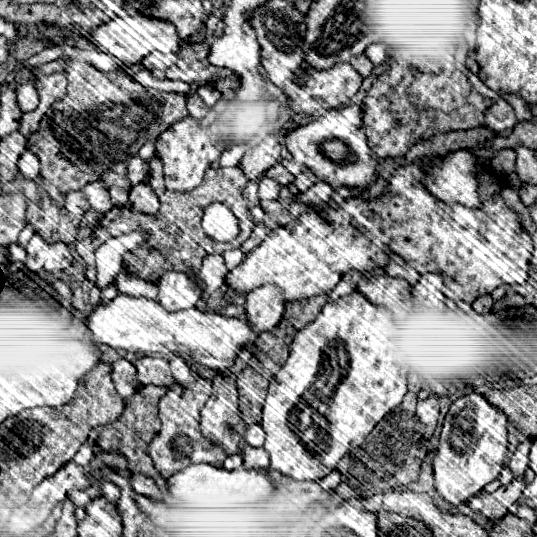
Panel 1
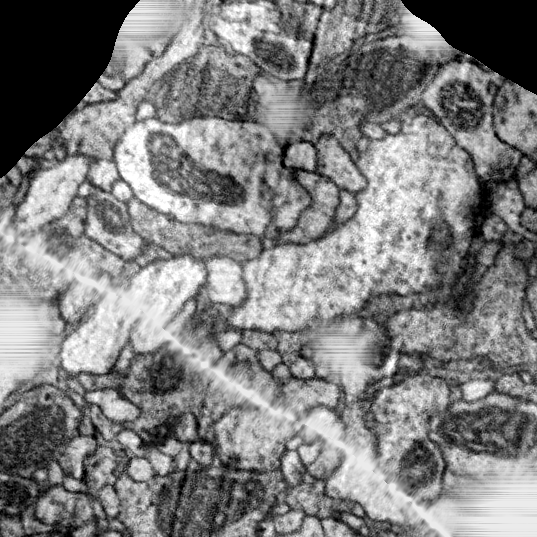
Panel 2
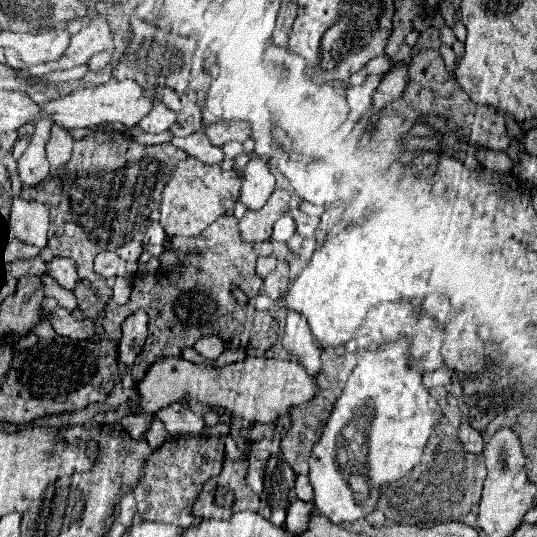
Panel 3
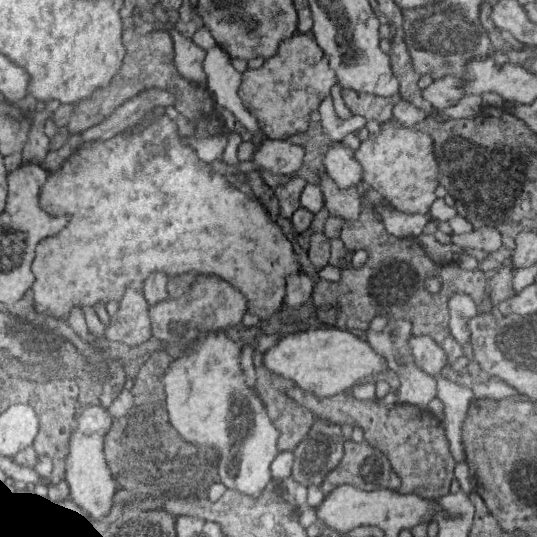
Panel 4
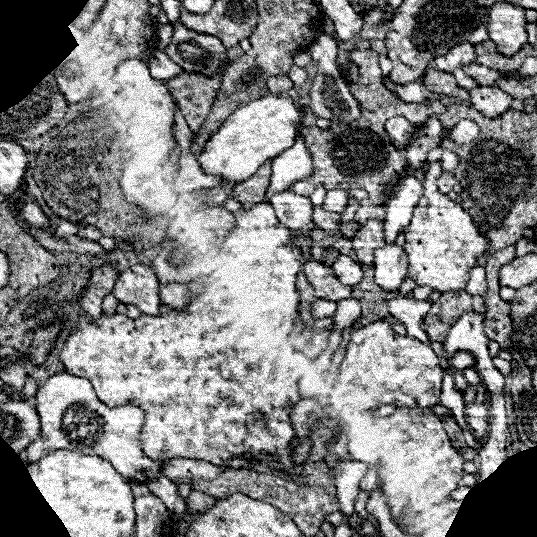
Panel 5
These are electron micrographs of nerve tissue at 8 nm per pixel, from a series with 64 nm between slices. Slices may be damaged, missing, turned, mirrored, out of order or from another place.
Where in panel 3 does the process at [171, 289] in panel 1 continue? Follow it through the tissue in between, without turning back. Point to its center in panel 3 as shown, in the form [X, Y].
[211, 347]

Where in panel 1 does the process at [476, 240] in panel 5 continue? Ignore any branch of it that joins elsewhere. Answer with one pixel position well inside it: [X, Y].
[186, 150]

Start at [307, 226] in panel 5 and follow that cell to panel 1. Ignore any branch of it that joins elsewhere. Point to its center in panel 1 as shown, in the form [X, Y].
[266, 305]

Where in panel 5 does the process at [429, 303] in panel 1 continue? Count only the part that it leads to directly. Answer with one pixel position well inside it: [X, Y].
[137, 285]

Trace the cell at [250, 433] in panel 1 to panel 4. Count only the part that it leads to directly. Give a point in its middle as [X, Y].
[281, 468]

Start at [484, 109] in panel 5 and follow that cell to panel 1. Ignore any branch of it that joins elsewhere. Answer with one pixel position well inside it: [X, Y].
[31, 192]

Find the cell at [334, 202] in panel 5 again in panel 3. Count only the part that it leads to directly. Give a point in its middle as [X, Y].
[264, 266]

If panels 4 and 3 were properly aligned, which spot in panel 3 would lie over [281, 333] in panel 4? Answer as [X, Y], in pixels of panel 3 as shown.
[310, 362]

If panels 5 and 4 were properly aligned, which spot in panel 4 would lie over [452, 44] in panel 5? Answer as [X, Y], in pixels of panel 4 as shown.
[529, 319]

